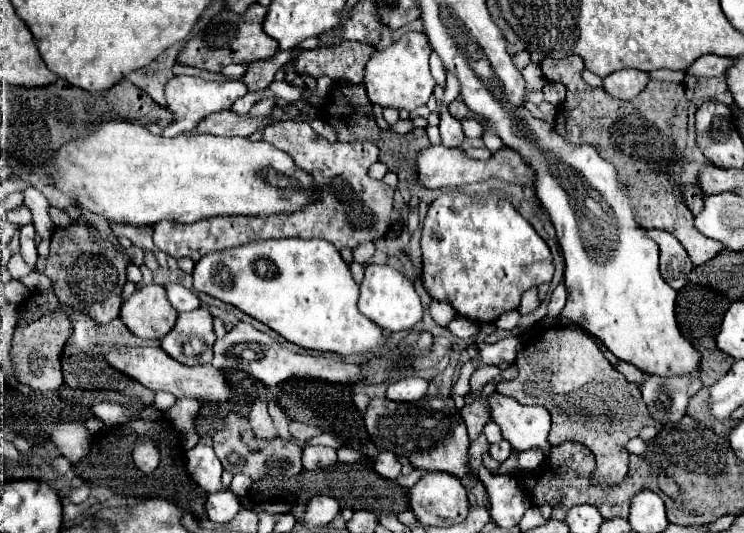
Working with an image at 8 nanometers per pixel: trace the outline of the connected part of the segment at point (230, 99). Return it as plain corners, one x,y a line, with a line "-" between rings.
174,77
168,85
166,85
166,101
168,101
168,109
174,115
174,121
164,129
166,137
184,133
184,131
192,131
204,117
218,113
218,111
226,111
230,109
230,105
244,97
248,93
248,87
242,81
206,81
200,77

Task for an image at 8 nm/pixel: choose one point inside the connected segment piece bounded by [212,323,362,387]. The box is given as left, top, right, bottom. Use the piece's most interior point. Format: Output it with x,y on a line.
244,348

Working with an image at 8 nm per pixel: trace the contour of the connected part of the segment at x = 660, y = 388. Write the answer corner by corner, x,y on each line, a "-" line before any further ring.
642,371
642,375
644,381
640,385
640,391
652,419
662,425
676,425
686,415
692,375
658,377
646,371

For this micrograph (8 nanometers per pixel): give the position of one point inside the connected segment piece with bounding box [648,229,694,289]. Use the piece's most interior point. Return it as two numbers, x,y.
675,265

